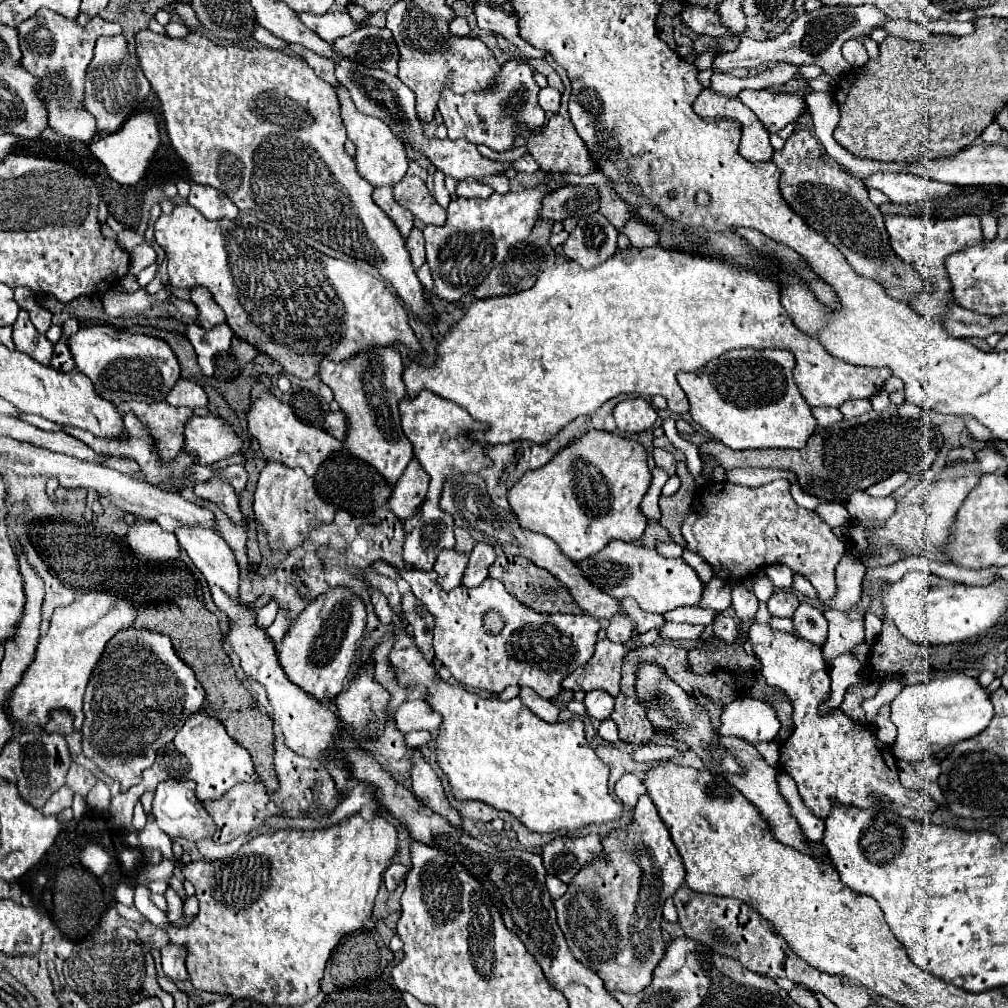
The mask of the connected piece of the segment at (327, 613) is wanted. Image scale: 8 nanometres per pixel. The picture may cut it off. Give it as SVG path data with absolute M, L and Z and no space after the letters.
M338 586L328 590L326 594L318 596L314 602L310 602L302 614L296 618L294 626L288 630L288 634L284 636L282 644L278 646L278 658L282 662L282 668L286 672L286 676L298 684L304 692L312 694L318 700L332 700L334 696L338 696L344 690L344 682L350 676L350 666L356 658L356 648L358 642L362 638L366 626L366 606L364 600L360 596L356 596L350 588Z

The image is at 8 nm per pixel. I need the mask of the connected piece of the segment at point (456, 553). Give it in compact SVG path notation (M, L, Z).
M456 548L442 550L442 554L438 554L434 572L438 574L438 582L444 590L452 590L454 586L460 586L462 574L466 570L466 562L468 562L468 552Z

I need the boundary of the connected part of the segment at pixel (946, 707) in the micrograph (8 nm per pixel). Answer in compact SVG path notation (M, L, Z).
M964 674L904 686L902 692L892 700L890 708L892 722L898 728L892 750L896 758L906 762L928 758L946 746L974 738L990 724L994 716L988 692L978 684L976 678L968 678Z

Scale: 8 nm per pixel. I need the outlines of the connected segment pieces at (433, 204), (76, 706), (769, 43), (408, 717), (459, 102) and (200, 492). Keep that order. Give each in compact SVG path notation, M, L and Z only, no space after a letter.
M406 176L394 184L394 198L424 224L442 226L446 222L446 210L434 200L428 186L418 176Z
M88 590L78 596L72 604L54 610L50 620L50 630L36 648L34 662L22 676L22 682L12 690L8 700L8 712L14 722L28 728L46 724L50 710L68 708L74 716L74 726L82 730L82 698L88 678L104 652L106 642L122 628L132 626L138 606L128 600L126 594L114 590Z
M822 6L820 10L806 12L798 16L784 34L772 40L752 40L744 38L744 42L734 50L734 52L724 52L716 56L714 66L728 72L732 68L754 68L762 66L768 62L790 62L796 66L802 64L816 64L820 66L828 76L840 78L844 72L848 72L852 66L840 58L840 48L846 40L856 38L856 36L868 36L876 26L888 26L890 32L890 18L882 14L876 6Z
M408 700L396 712L396 724L402 732L412 730L428 730L434 732L442 724L440 714L430 710L430 704L424 700Z
M510 60L502 66L496 90L482 94L478 92L456 94L446 88L440 94L438 110L442 114L450 138L464 138L472 144L486 144L496 152L504 152L512 146L514 128L518 126L518 122L526 124L528 128L544 126L546 120L544 120L544 110L538 104L538 90L540 88L534 82L534 72L530 70L530 66L518 60Z
M210 478L210 482L198 482L198 486L194 486L194 492L200 498L208 498L216 502L218 508L226 512L234 524L242 526L242 512L238 508L238 496L228 482L222 482L222 478Z

